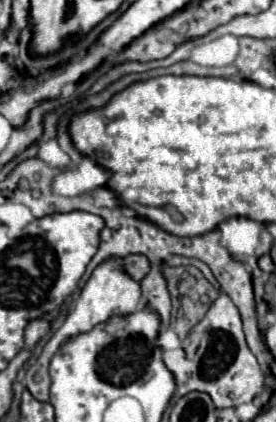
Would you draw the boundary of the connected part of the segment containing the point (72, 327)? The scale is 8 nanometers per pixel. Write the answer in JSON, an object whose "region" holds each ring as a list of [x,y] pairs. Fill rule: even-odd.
{"region":[[[109,259],[105,263],[101,263],[91,279],[87,281],[87,285],[83,287],[75,307],[69,311],[65,323],[55,331],[55,335],[47,341],[47,345],[43,347],[43,353],[39,355],[39,359],[35,361],[35,365],[27,371],[27,391],[37,399],[37,401],[43,401],[47,403],[49,401],[49,387],[51,387],[51,379],[49,379],[49,361],[51,357],[59,351],[59,345],[65,345],[71,337],[77,337],[79,333],[89,333],[95,325],[103,323],[103,321],[109,321],[111,317],[119,315],[119,313],[131,313],[131,309],[137,309],[137,303],[139,303],[139,297],[141,297],[141,287],[139,287],[139,281],[133,281],[131,277],[127,277],[115,263],[115,259]],[[31,373],[43,373],[43,379],[41,383],[35,383],[31,379]]]}

